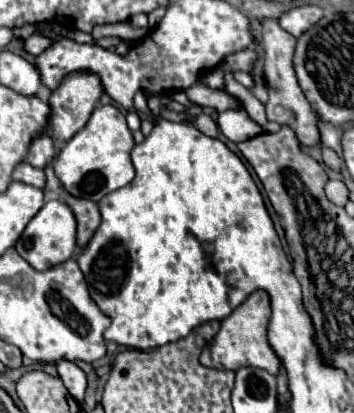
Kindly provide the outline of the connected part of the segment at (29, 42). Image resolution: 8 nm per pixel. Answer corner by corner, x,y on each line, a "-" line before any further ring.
33,34
33,36
29,36
29,38
25,40
25,50
27,50
29,54
37,56
37,54
41,54
43,50
47,50
51,44
53,44
51,38
47,38
47,36
43,36
43,34

